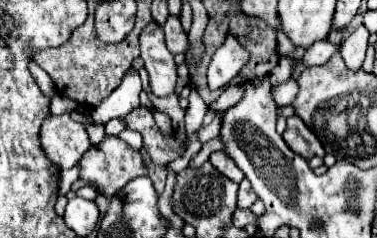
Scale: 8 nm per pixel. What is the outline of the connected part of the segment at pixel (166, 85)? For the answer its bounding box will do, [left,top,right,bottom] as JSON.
[139,21,177,97]

